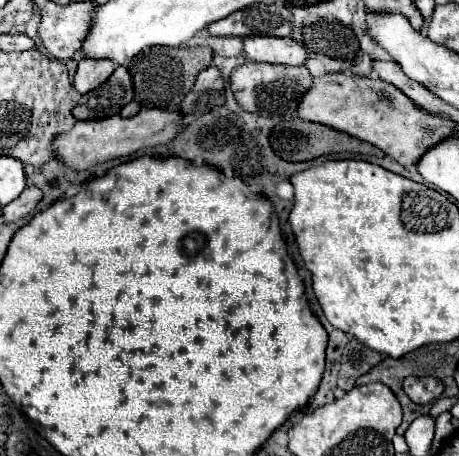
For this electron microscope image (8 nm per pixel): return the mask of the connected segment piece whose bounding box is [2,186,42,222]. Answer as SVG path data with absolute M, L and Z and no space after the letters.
M26 186L26 192L22 192L20 198L8 204L8 208L2 208L4 222L18 222L20 218L28 216L40 200L42 200L42 192L36 186Z

